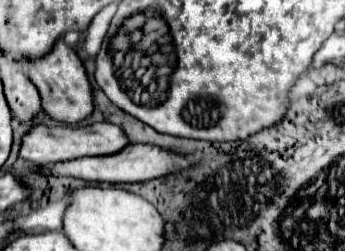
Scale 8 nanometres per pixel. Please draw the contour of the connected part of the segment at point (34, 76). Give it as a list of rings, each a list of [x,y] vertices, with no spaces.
[[[62,38],[56,42],[50,54],[38,60],[30,60],[28,70],[30,70],[32,84],[40,92],[42,108],[52,120],[64,122],[64,124],[78,124],[94,112],[94,94],[92,94],[92,86],[90,86],[86,68],[80,62],[80,58],[76,56],[76,52],[70,46],[66,46]]]

